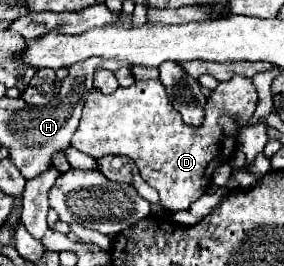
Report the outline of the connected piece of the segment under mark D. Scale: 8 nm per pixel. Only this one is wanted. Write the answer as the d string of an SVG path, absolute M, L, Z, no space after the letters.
M245 76L219 82L207 102L205 120L199 128L187 126L181 120L181 114L171 106L161 80L135 82L129 88L117 88L109 96L93 88L87 94L71 146L93 158L127 154L137 164L143 180L159 192L167 212L187 210L211 186L213 170L221 162L231 160L237 147L237 126L247 126L255 108L257 90L253 80Z

